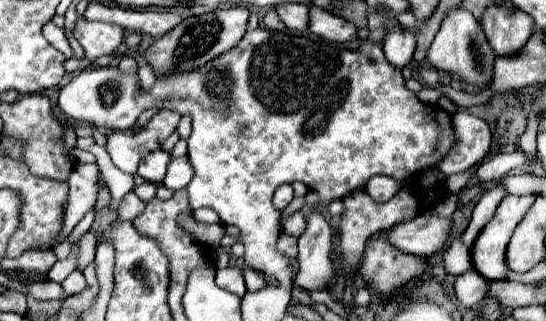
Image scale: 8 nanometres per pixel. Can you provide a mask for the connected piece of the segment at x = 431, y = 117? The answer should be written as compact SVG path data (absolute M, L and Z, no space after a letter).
M262 28L256 30L248 30L244 34L244 38L238 42L236 50L230 50L228 54L222 54L220 58L216 58L216 62L208 62L208 66L202 66L200 70L194 70L192 74L168 74L164 78L158 78L154 88L148 93L144 93L138 88L138 76L124 76L118 72L116 66L108 66L108 68L88 68L82 70L80 74L76 74L64 88L60 88L60 96L58 96L58 108L62 108L62 112L72 118L72 120L84 120L96 128L104 128L104 130L128 130L132 128L132 124L136 122L136 118L150 108L171 109L180 112L180 114L190 114L192 116L192 134L188 138L188 158L192 158L192 166L194 166L194 178L188 184L188 200L190 200L190 208L214 208L222 220L222 224L232 224L242 232L242 244L244 244L244 262L245 265L258 270L262 274L274 276L280 286L284 286L286 290L290 290L292 286L292 276L294 270L290 268L288 258L284 258L278 250L276 250L276 240L280 236L278 230L278 218L280 212L272 206L272 194L278 186L282 184L292 184L292 182L301 181L311 191L314 191L320 197L320 208L326 208L331 202L346 198L352 192L360 192L366 188L366 182L372 176L390 176L398 182L404 182L424 170L436 168L444 156L448 154L448 150L454 146L456 136L452 130L452 118L446 110L440 110L438 106L432 104L424 104L418 100L418 96L406 88L404 78L400 72L394 70L394 66L388 66L384 52L382 52L382 42L372 42L366 40L360 44L358 50L340 50L334 48L326 42L320 40L310 40L310 38L298 38L298 36L290 36L284 32L268 32Z

